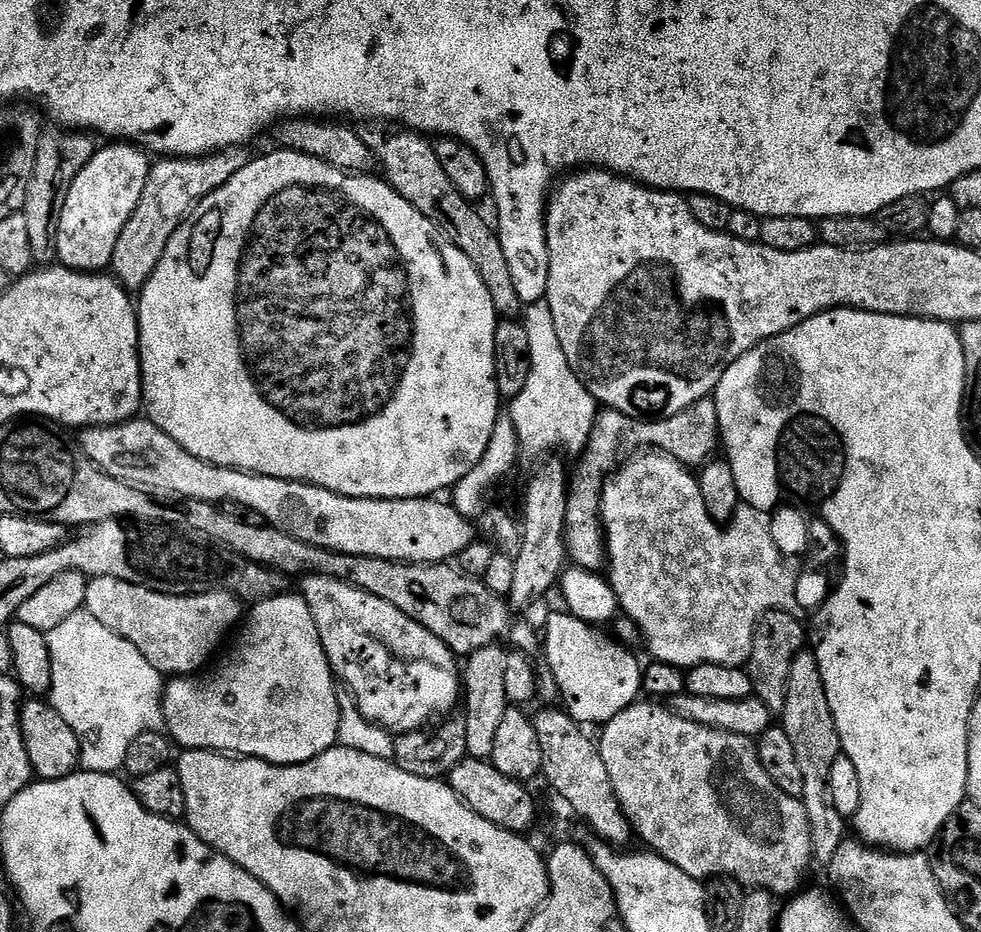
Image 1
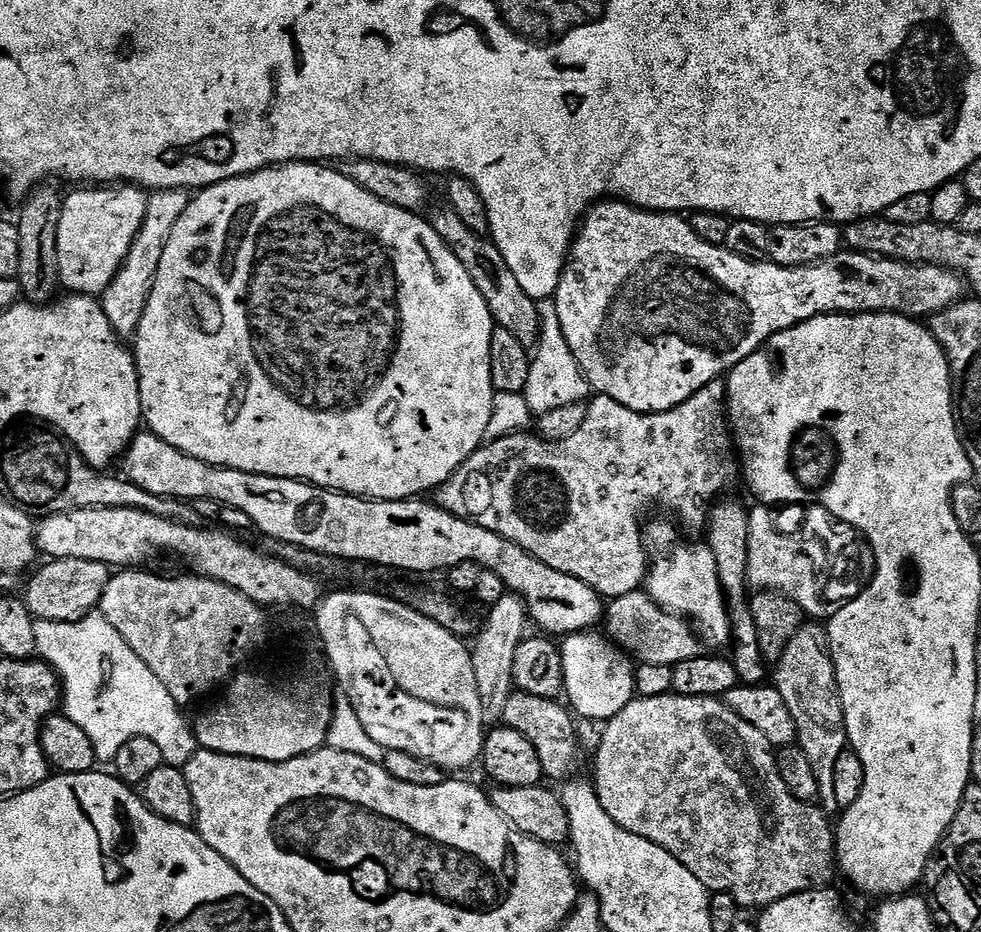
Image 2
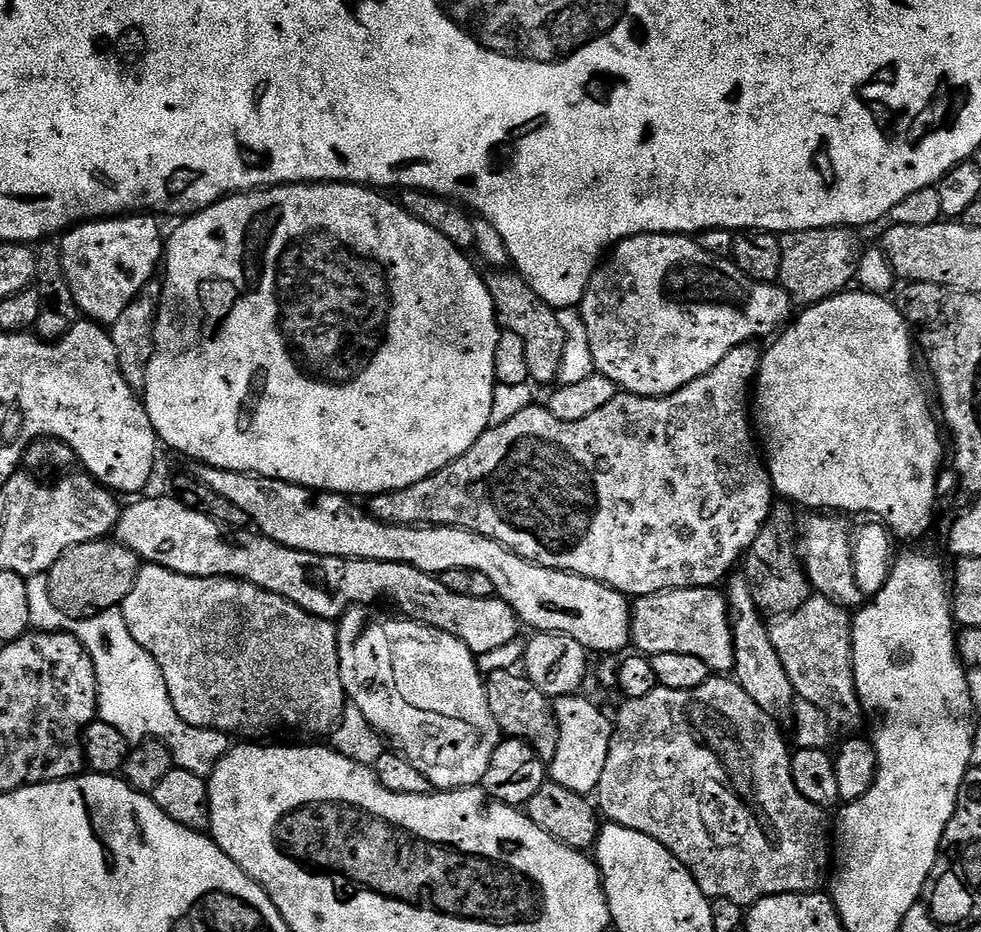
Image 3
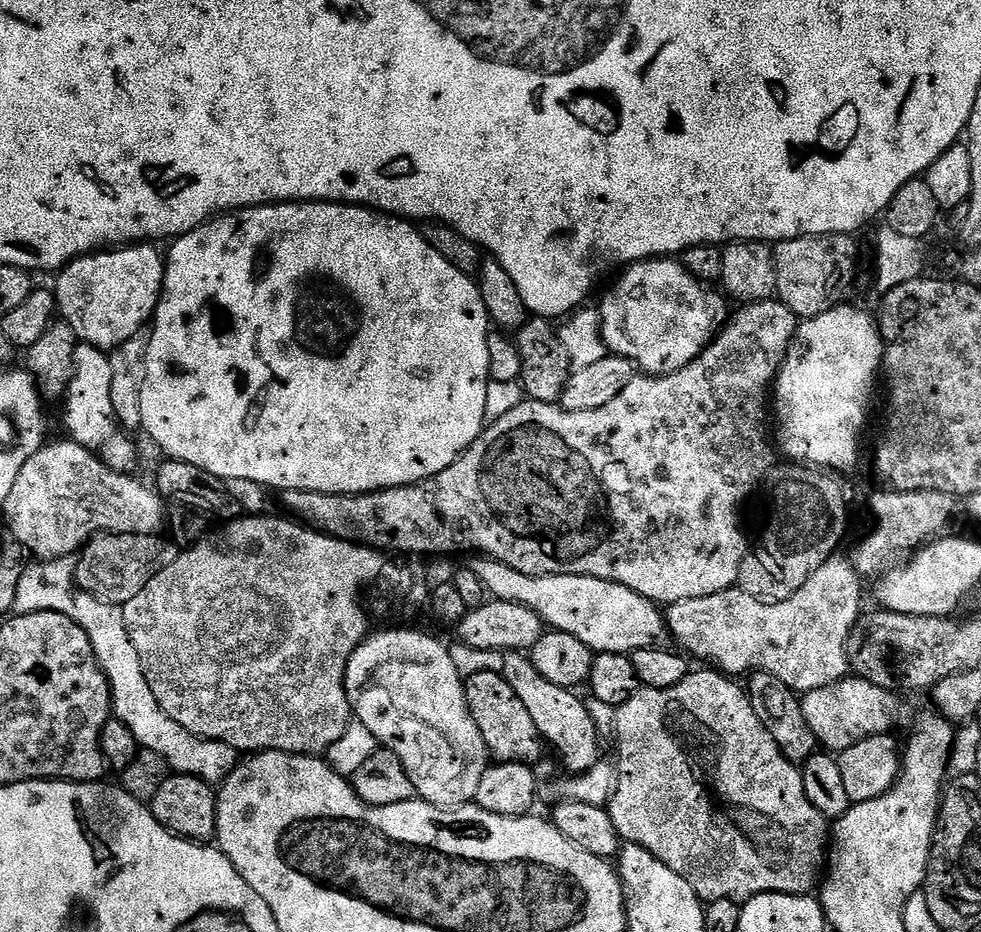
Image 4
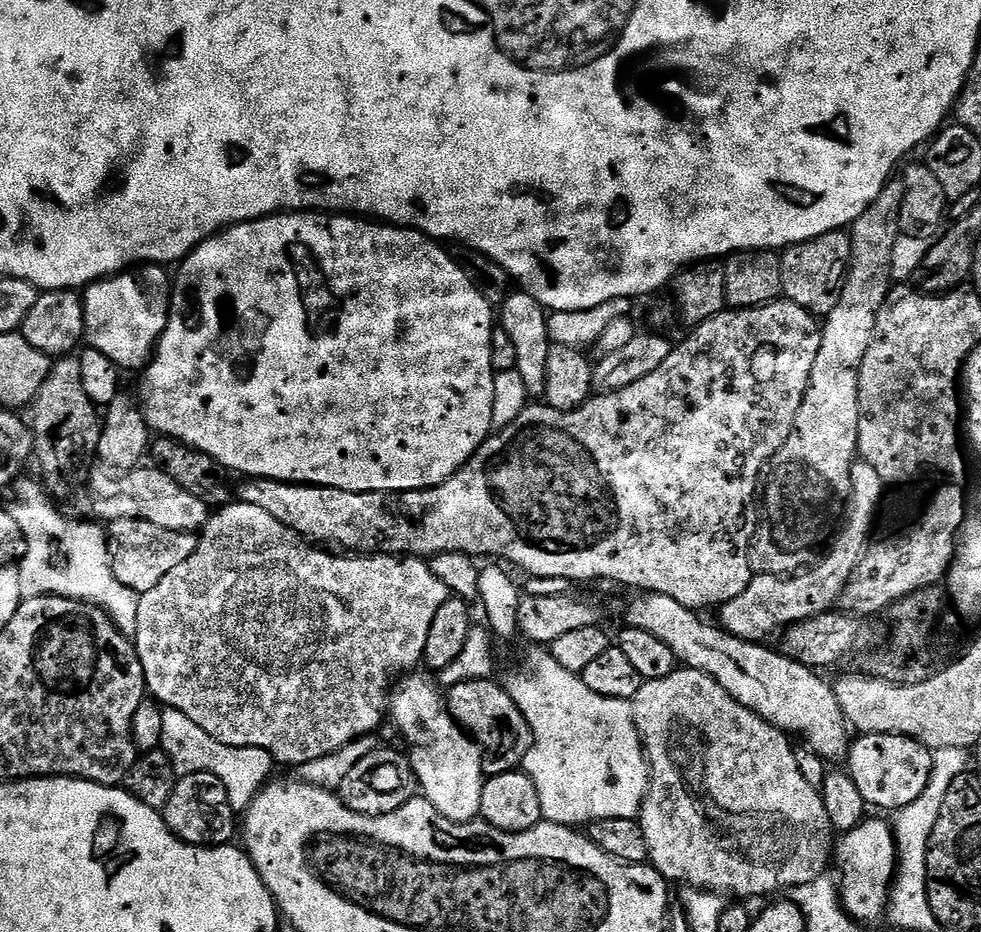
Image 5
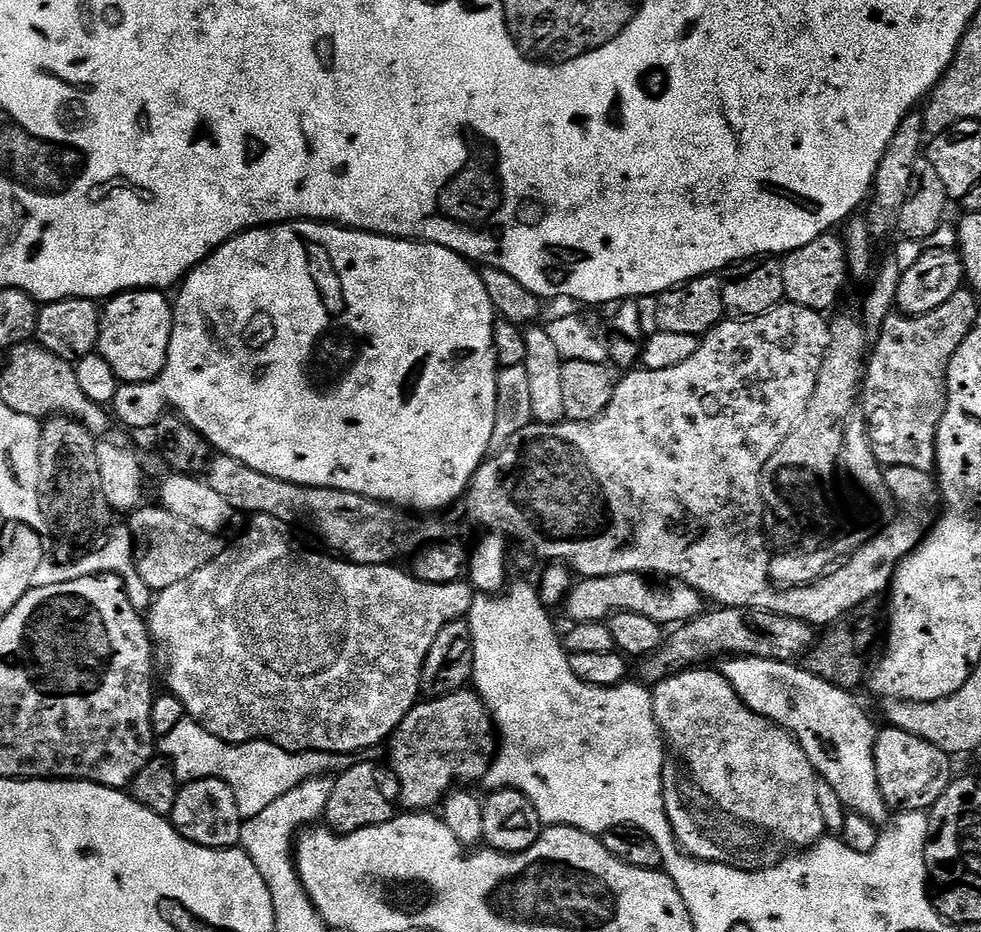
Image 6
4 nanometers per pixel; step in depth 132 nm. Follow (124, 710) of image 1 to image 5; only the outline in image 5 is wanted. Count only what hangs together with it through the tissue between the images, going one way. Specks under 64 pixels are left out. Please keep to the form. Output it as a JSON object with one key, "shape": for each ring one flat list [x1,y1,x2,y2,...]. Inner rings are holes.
{"shape":[[47,495,44,496,38,497,36,504,32,504,30,497,22,497,14,512,22,536,32,543,33,548,32,556,24,556,20,560,21,597,29,600,39,596,65,596,71,600,85,600,87,604,103,608,104,613,116,623,116,629,125,636,135,637,141,593,130,590,130,586,122,586,122,582,114,578,105,525,93,523,93,528,87,532,76,520,47,524,44,519,55,514,57,505],[164,708,162,714,162,750,170,758,174,770,180,776,189,776,195,772,214,774,230,798,232,811,243,814,254,802,256,795,264,789,265,784,273,779,274,761,270,753,261,748,239,748,226,746,218,738,210,738,202,726,190,722,186,714,173,708]]}

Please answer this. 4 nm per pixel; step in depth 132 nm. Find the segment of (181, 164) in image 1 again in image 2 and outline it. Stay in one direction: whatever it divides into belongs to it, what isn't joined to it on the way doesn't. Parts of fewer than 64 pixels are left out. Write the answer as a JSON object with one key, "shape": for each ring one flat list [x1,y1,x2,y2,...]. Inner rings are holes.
{"shape":[[185,189,170,191,153,191,148,198,146,218,140,227,139,234,131,244,130,254,115,276,114,282,105,290,100,298,103,312,108,317,115,333,123,340,133,339,145,313,146,302,153,292,154,278,157,277,162,251,170,240,170,231,177,225,178,218,185,213,191,195]]}

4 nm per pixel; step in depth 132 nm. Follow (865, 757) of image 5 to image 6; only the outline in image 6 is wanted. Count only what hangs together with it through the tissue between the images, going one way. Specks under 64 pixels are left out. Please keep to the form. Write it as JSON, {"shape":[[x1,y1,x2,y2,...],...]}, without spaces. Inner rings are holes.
{"shape":[[884,726,876,733,874,766,878,772,882,798,889,809,906,812,930,810,954,779,952,760,949,753,914,734,906,734,906,730]]}

